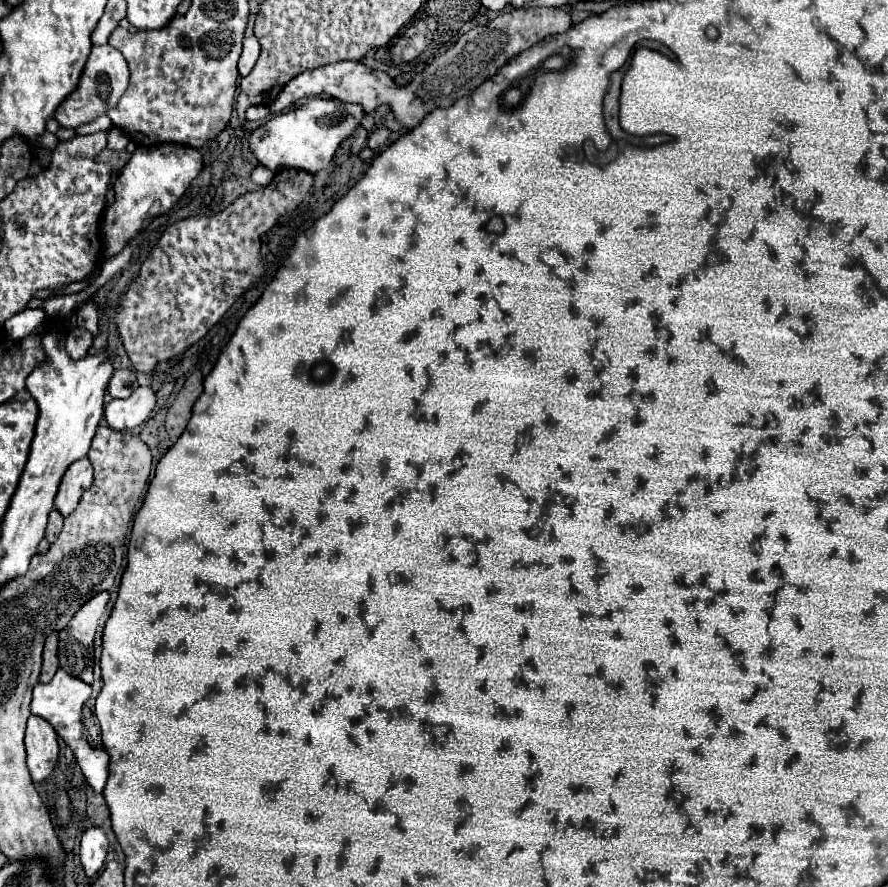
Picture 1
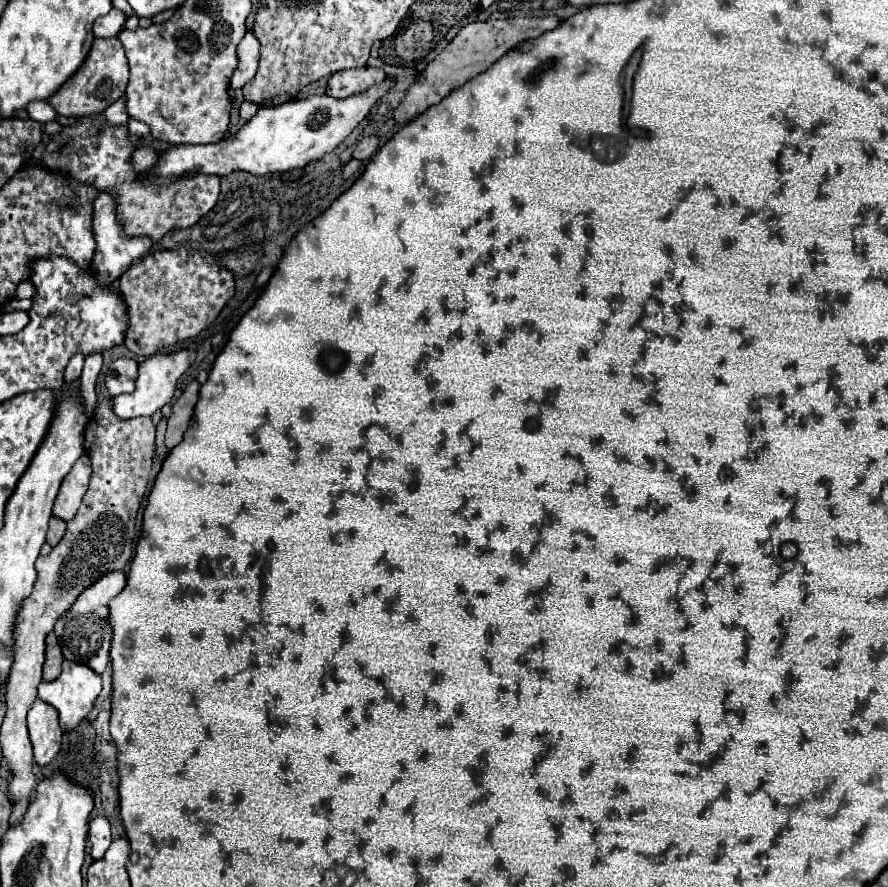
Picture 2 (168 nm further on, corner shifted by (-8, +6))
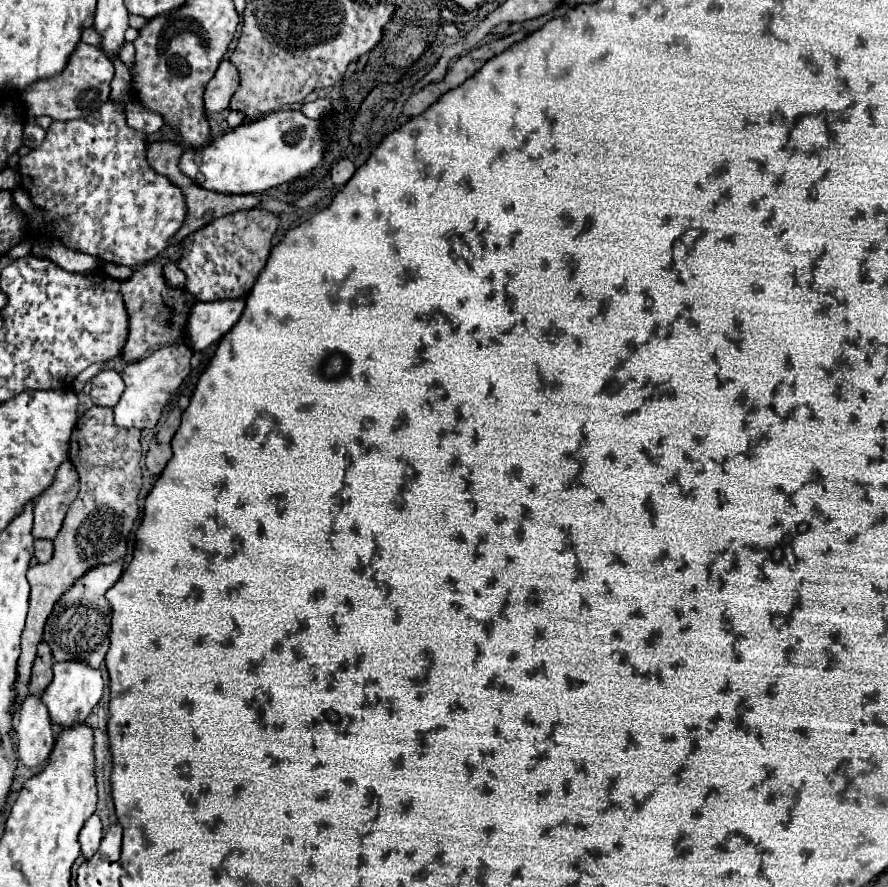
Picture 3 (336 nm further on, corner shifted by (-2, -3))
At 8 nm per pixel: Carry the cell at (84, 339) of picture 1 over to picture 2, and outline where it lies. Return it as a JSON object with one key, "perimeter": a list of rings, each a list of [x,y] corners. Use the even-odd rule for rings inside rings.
{"perimeter":[[[74,355],[64,371],[64,381],[66,383],[72,383],[76,379],[80,379],[80,373],[82,373],[82,365],[84,365],[84,357],[82,355]]]}

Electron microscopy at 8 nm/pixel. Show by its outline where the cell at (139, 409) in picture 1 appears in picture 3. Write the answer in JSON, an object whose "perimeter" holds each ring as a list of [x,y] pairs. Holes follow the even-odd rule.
{"perimeter":[[[172,344],[162,346],[150,356],[128,364],[122,372],[122,378],[126,382],[126,390],[120,398],[120,402],[114,406],[114,418],[116,424],[122,428],[154,428],[160,420],[160,414],[164,406],[168,404],[170,396],[178,390],[178,386],[184,382],[184,378],[190,374],[190,358],[192,350],[186,344]]]}

